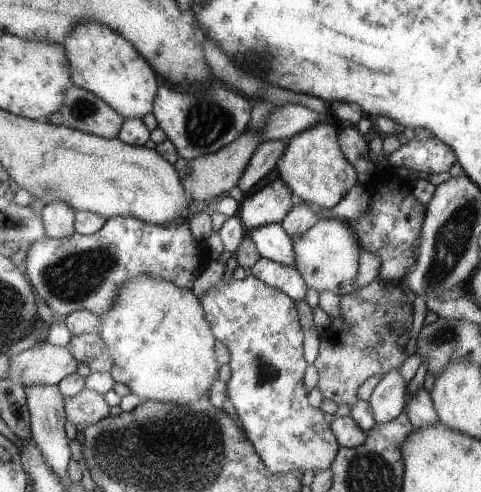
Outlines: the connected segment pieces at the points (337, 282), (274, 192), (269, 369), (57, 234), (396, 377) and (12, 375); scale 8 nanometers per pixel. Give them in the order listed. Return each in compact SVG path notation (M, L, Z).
M336 218L319 219L308 232L294 236L293 246L297 259L294 262L295 268L308 288L318 292L329 291L339 297L360 288L356 284L356 276L360 270L363 244L347 221Z
M278 179L244 196L239 203L240 210L237 216L249 233L260 226L285 221L286 214L290 213L296 204L296 197L293 190Z
M251 273L244 280L231 278L226 284L223 278L214 288L208 289L200 297L205 310L205 317L212 327L214 338L222 342L230 354L230 370L232 376L226 382L226 393L236 409L246 438L253 444L254 451L261 456L262 463L273 474L300 472L322 472L333 465L336 454L341 448L336 442L333 430L324 420L323 412L310 406L309 395L302 384L306 371L306 360L302 358L302 328L298 322L297 305L290 296L279 292L276 288L266 286Z
M65 201L49 202L41 211L41 214L45 222L47 238L70 238L72 234L77 232L77 211Z
M400 369L390 370L384 375L374 388L372 396L368 398L368 405L377 424L390 424L405 410L408 399L407 385Z
M42 342L11 354L8 380L20 380L26 386L58 385L68 374L78 370L79 362L66 347Z

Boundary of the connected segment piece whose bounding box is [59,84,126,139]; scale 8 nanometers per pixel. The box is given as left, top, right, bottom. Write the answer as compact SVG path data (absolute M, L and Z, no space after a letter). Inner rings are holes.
M73 84L69 87L69 90L66 90L65 103L59 112L64 119L63 125L66 127L108 139L117 138L126 120L120 112L114 110L112 106L98 98L97 95Z

